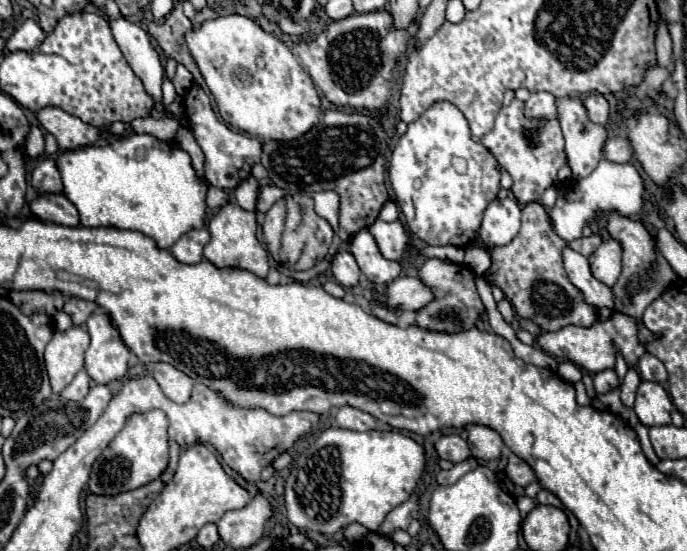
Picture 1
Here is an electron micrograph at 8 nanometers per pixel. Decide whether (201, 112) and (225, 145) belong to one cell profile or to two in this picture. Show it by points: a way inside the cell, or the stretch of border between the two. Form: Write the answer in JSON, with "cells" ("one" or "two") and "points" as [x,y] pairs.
{"cells":"one","points":[[217,129]]}

